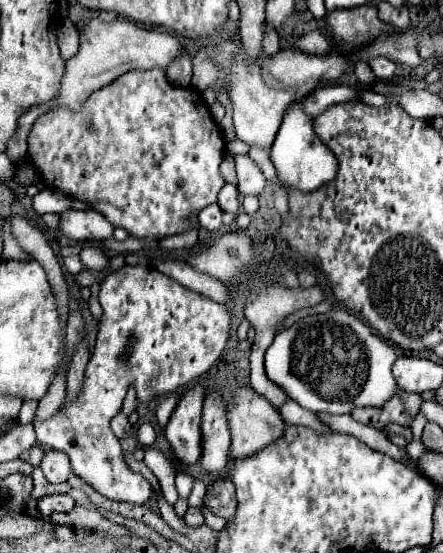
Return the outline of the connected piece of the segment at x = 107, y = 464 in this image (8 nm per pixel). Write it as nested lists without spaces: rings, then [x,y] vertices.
[[[123,266],[121,270],[109,274],[101,282],[99,290],[99,302],[105,310],[103,322],[99,326],[97,344],[93,350],[93,356],[85,368],[85,384],[83,390],[75,400],[65,402],[49,420],[35,424],[37,432],[37,444],[41,448],[57,448],[63,450],[69,460],[75,474],[79,474],[87,484],[91,484],[97,492],[111,500],[125,500],[131,504],[143,504],[151,498],[153,488],[147,478],[143,478],[137,472],[131,472],[125,458],[119,440],[111,432],[111,418],[119,412],[123,406],[123,398],[133,384],[137,388],[139,402],[147,402],[151,398],[157,398],[157,394],[173,392],[201,374],[205,374],[213,362],[221,356],[227,336],[229,336],[229,312],[225,306],[213,302],[209,296],[203,296],[199,292],[193,292],[185,288],[183,284],[175,282],[173,278],[161,274],[155,268],[149,266]]]

